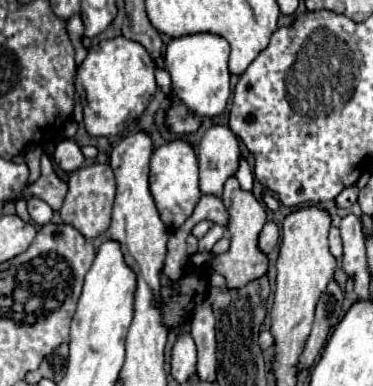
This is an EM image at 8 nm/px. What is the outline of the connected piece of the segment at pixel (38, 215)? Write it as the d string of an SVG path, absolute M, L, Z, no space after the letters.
M32 197L32 199L28 199L28 213L30 213L30 217L32 217L32 221L34 221L36 225L46 225L46 223L50 223L54 211L52 211L50 205L44 203L42 199Z

